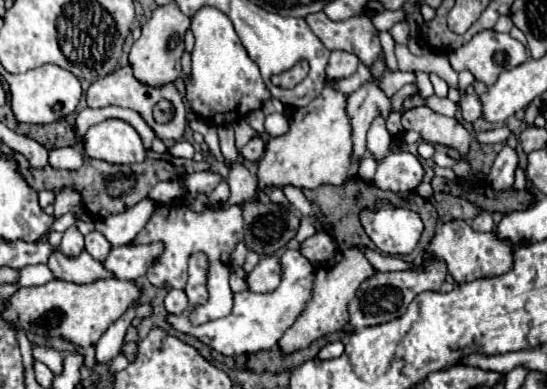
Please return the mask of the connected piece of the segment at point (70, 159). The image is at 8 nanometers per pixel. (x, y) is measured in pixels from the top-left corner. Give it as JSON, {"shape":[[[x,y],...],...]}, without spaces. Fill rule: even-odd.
{"shape":[[[79,141],[75,147],[49,151],[49,165],[53,169],[67,169],[67,171],[79,169],[83,165],[83,143]]]}

